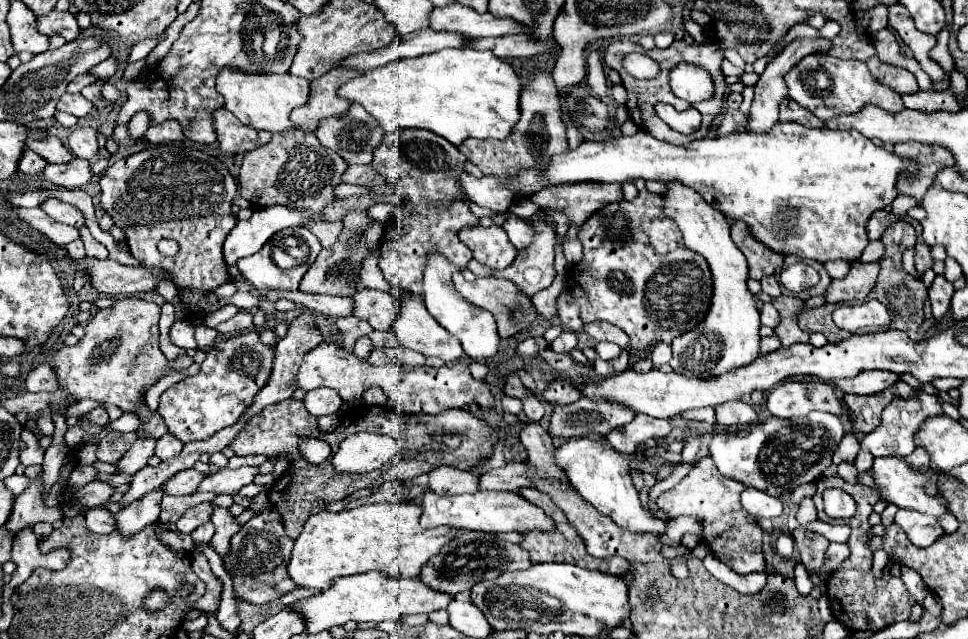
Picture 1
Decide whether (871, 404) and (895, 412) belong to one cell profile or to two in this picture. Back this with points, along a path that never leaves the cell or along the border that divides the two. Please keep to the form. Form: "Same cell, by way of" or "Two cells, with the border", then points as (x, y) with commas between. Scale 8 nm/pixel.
Two cells, with the border (861, 436), (871, 433), (876, 427), (880, 426), (882, 413), (889, 405), (889, 402), (892, 402), (895, 398), (915, 397), (917, 391)

